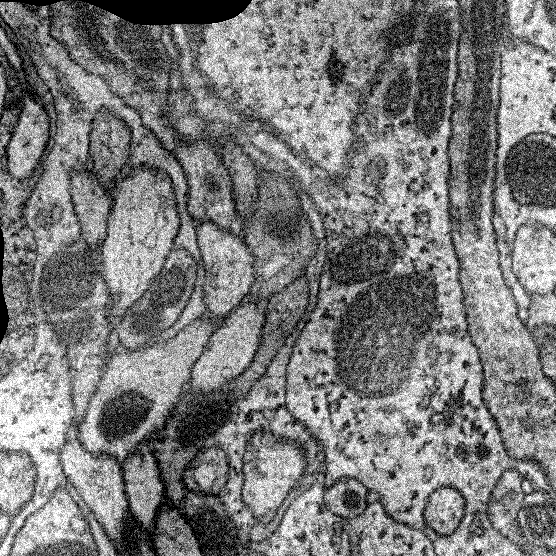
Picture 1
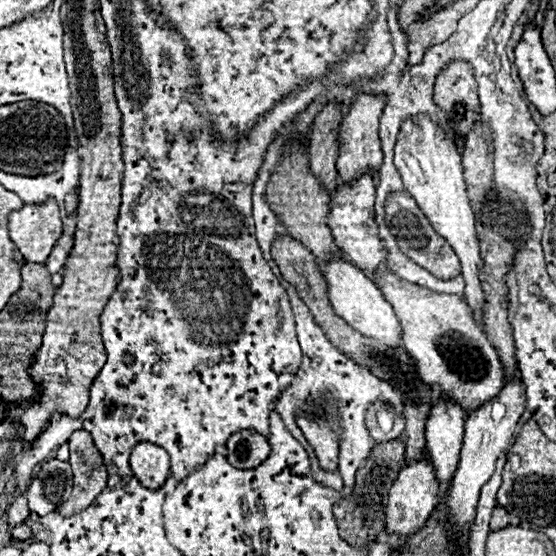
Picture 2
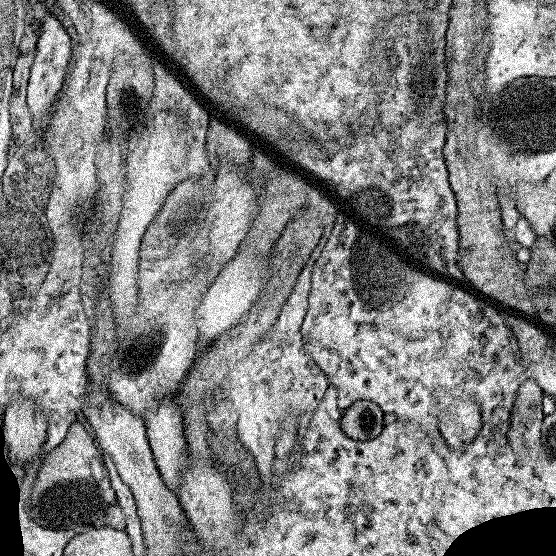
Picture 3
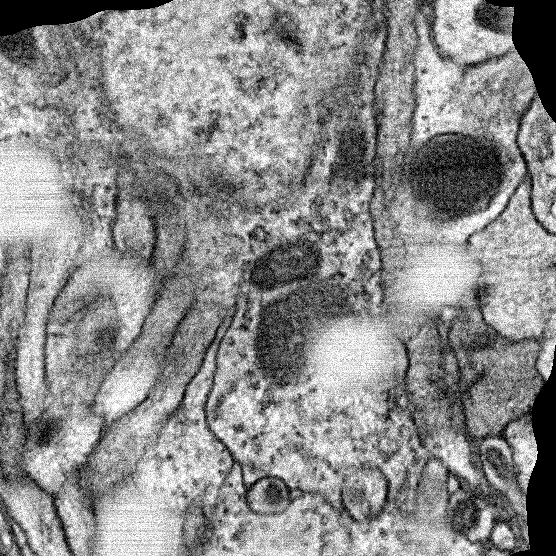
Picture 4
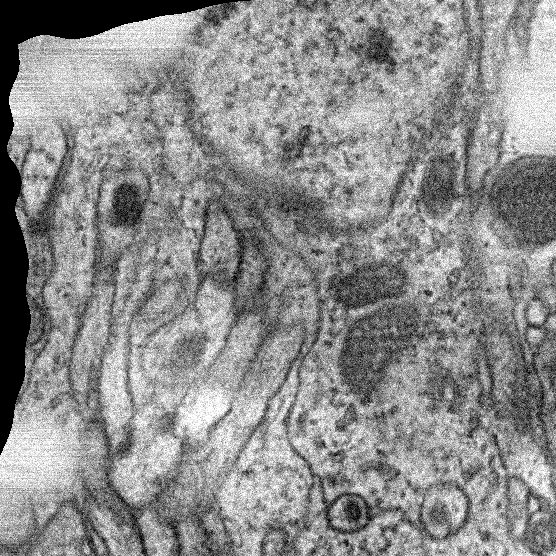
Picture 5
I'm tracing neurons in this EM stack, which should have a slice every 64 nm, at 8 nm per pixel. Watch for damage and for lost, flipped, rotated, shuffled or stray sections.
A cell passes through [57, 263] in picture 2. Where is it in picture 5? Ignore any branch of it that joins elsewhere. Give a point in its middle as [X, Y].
[538, 313]

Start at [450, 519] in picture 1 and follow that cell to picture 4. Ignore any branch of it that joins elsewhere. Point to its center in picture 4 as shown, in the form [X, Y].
[366, 492]

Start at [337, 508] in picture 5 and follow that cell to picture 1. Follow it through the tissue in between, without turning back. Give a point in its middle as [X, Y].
[348, 498]

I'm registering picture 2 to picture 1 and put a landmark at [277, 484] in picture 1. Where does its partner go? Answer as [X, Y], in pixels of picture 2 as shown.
[313, 432]

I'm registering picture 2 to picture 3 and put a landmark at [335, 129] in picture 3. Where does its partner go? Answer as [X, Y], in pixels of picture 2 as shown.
[227, 130]

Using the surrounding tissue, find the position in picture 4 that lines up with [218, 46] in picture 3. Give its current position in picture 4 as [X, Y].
[148, 94]

